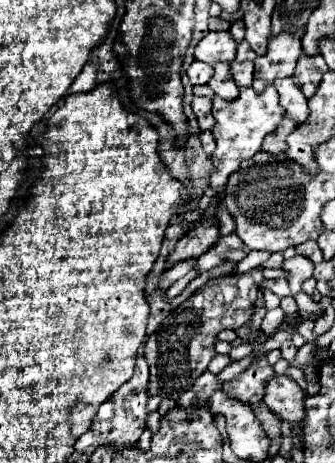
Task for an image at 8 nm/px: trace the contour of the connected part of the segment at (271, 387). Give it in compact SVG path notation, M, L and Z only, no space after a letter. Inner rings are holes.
M286 375L270 379L266 385L266 405L268 409L282 421L288 421L292 425L302 425L306 417L304 409L304 389L300 389L294 381L290 381Z

